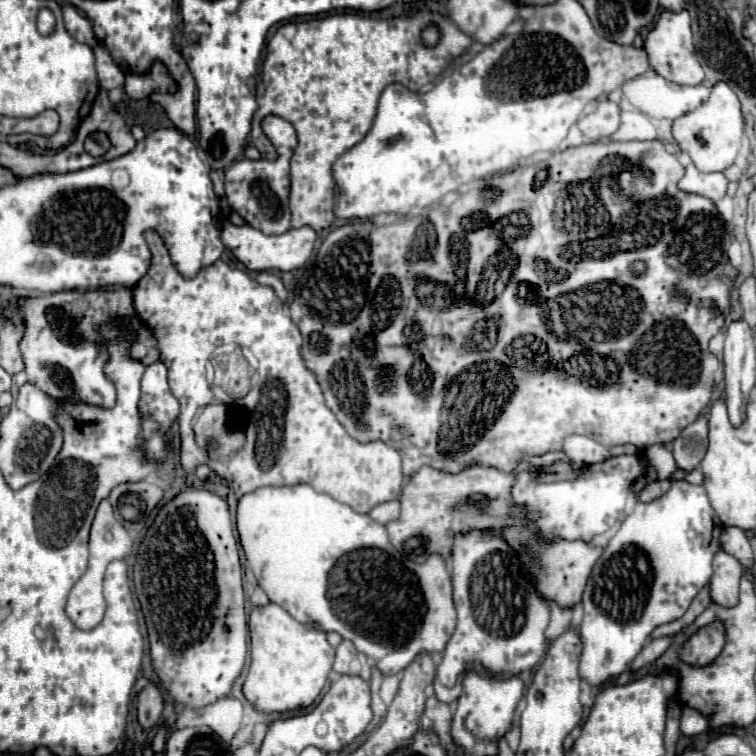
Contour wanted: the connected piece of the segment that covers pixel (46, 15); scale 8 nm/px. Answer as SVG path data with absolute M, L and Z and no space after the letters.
M42 9L40 13L38 13L38 31L42 33L42 35L50 35L52 31L54 31L54 15L52 15L52 11L48 11L48 9Z

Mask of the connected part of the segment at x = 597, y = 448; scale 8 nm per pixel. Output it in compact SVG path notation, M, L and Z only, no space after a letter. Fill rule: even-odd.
M568 435L564 439L564 453L578 467L600 463L610 457L610 451L604 445L596 443L590 437L584 437L584 435Z

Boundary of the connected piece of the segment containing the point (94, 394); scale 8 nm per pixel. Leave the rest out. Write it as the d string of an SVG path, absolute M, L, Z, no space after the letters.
M118 287L118 293L114 289L92 289L92 291L60 291L52 295L40 295L40 297L18 297L20 317L24 323L24 337L20 341L20 351L24 357L24 371L28 375L28 381L48 393L54 399L86 399L88 403L98 403L102 407L112 407L116 399L114 385L104 377L104 361L106 361L106 347L100 341L98 325L106 319L112 319L114 315L126 315L132 321L132 327L136 329L136 339L132 345L132 357L142 361L144 365L150 365L160 359L158 343L152 331L140 321L134 309L132 301L132 289Z

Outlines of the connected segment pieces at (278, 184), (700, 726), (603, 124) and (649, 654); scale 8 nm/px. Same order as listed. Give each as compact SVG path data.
M242 159L236 161L226 169L226 199L230 207L254 229L266 233L266 235L280 235L290 229L290 207L288 207L288 195L290 195L290 165L288 159Z
M684 707L682 711L682 723L680 723L680 731L684 735L700 735L704 731L710 729L710 717L702 715L700 711L696 709L690 709L690 707Z
M602 101L602 103L598 103L596 111L584 115L578 121L578 127L590 139L610 137L620 127L620 107L612 101Z
M670 637L650 639L650 641L644 645L644 649L636 655L636 659L630 663L630 671L638 671L640 667L644 667L644 665L648 665L648 663L654 663L654 661L666 651L666 647L668 647L670 643L672 643Z

